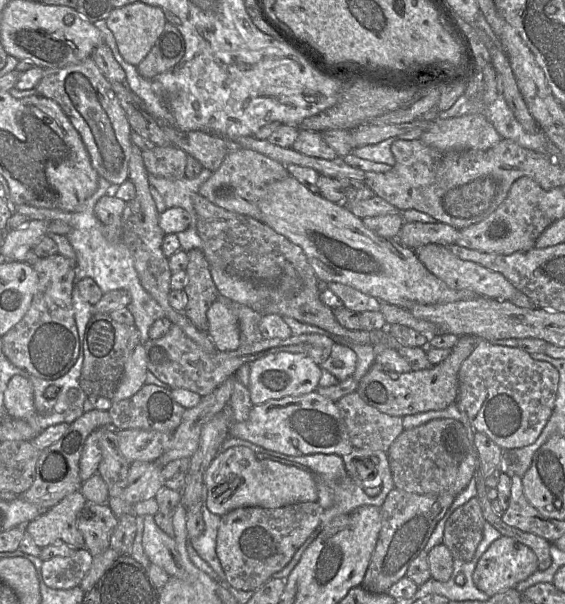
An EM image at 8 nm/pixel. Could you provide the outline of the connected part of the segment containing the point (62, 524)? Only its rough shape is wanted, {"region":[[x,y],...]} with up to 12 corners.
{"region":[[73,492],[27,523],[40,548],[85,548],[76,526],[86,499]]}

